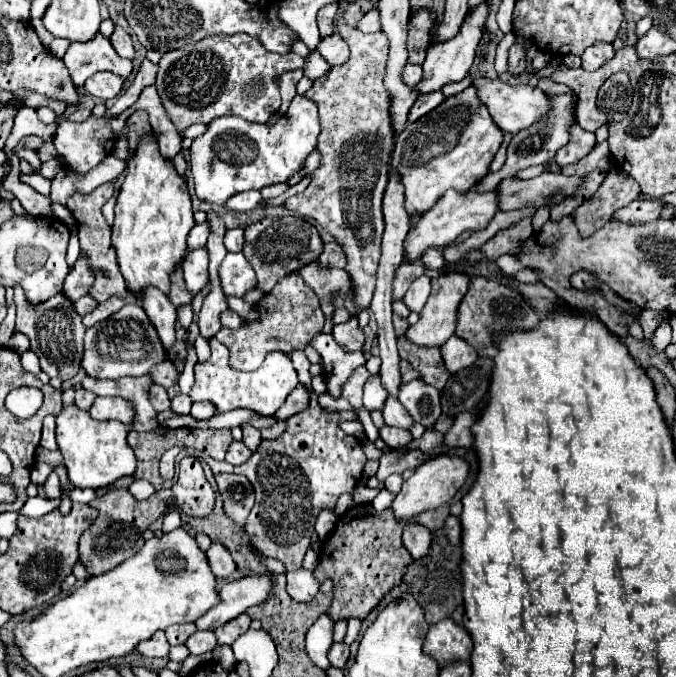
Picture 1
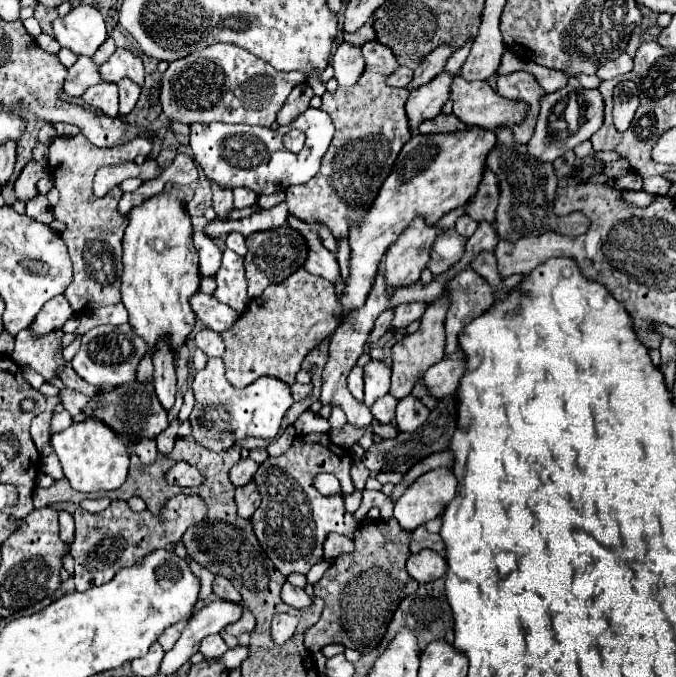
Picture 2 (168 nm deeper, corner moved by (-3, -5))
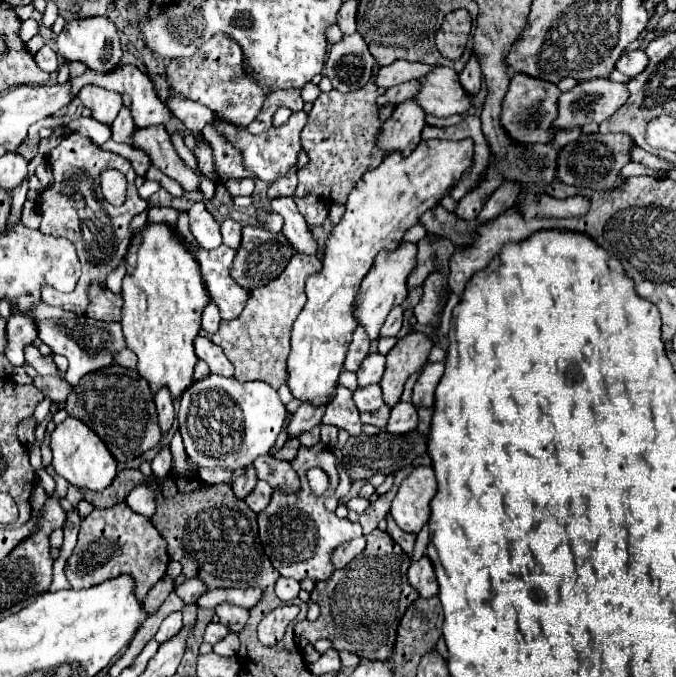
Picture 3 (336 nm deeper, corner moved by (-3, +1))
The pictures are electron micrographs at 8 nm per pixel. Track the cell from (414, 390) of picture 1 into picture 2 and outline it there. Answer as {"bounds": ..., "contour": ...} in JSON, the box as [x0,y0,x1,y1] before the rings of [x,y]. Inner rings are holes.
{"bounds":[395,395,429,433],"contour":[[[407,395],[399,401],[397,405],[397,417],[395,417],[395,423],[397,423],[397,429],[399,431],[409,431],[413,433],[417,427],[421,427],[427,417],[429,417],[429,407],[425,403],[421,403],[417,397],[413,395]]]}

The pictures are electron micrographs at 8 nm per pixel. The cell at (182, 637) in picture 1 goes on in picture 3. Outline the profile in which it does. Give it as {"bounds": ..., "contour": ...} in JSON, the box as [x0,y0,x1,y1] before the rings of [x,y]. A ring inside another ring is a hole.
{"bounds":[155,613,183,643],"contour":[[[171,613],[169,617],[163,619],[163,623],[161,623],[161,627],[159,627],[157,635],[155,635],[155,641],[157,641],[157,643],[169,641],[171,637],[175,637],[175,635],[181,631],[181,627],[183,627],[181,613]]]}

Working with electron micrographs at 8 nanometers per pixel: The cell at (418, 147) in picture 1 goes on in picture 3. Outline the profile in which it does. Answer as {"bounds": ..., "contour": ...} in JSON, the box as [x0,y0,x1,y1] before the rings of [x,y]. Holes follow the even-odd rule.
{"bounds":[287,99,473,407],"contour":[[[411,99],[405,101],[405,105],[397,105],[393,115],[381,125],[375,145],[385,155],[391,155],[385,157],[375,171],[365,173],[365,177],[357,181],[345,203],[345,215],[325,241],[323,269],[311,275],[305,283],[307,303],[293,323],[291,353],[287,361],[287,387],[301,403],[321,407],[331,403],[335,397],[343,359],[357,327],[357,321],[353,321],[351,315],[353,297],[357,295],[357,285],[361,285],[363,277],[373,267],[377,253],[395,251],[405,231],[417,225],[419,217],[427,209],[435,207],[449,189],[453,189],[453,185],[461,179],[461,173],[469,169],[473,161],[471,139],[421,141],[423,127],[425,115]],[[393,151],[399,151],[405,157],[397,157]]]}

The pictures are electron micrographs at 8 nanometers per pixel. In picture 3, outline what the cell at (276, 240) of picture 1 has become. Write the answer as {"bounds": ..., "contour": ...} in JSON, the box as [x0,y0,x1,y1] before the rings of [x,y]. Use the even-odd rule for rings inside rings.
{"bounds":[231,225,293,291],"contour":[[[251,225],[243,227],[241,233],[241,245],[239,251],[231,263],[231,277],[233,281],[237,281],[243,289],[253,291],[261,285],[267,285],[269,281],[273,281],[275,277],[279,277],[279,273],[285,269],[285,265],[289,263],[289,259],[293,257],[293,247],[287,241],[287,237],[283,233],[269,233],[265,229],[257,229]]]}

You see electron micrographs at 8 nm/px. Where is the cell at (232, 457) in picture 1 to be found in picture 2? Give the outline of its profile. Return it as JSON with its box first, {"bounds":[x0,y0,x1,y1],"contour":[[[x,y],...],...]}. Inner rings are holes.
{"bounds":[229,457,259,487],"contour":[[[247,457],[247,459],[239,459],[239,461],[231,467],[231,471],[229,471],[231,483],[233,483],[235,487],[249,483],[249,481],[253,479],[257,467],[259,467],[259,465],[257,465],[253,459],[249,459],[249,457]]]}

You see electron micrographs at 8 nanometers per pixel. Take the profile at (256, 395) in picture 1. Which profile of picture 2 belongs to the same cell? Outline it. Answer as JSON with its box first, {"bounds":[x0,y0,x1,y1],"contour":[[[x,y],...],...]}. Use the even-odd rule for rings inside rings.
{"bounds":[189,357,293,451],"contour":[[[211,357],[207,367],[197,371],[191,383],[195,391],[195,407],[189,419],[193,421],[193,435],[199,443],[213,451],[223,451],[235,441],[255,435],[255,437],[275,437],[281,427],[285,411],[293,405],[291,387],[271,375],[263,375],[245,389],[233,387],[225,379],[225,365],[221,357]]]}

